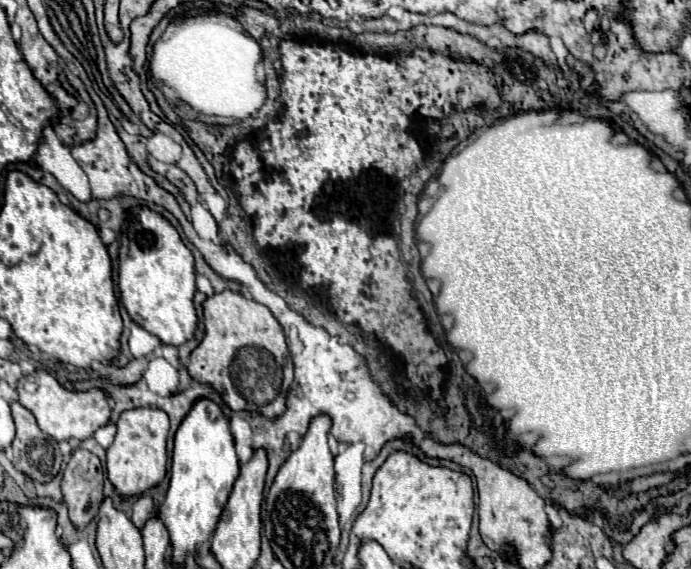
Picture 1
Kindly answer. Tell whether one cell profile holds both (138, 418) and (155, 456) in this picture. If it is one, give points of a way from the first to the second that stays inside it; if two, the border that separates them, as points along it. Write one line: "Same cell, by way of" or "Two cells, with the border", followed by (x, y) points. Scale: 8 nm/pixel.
Same cell, by way of (143, 440), (145, 458)

